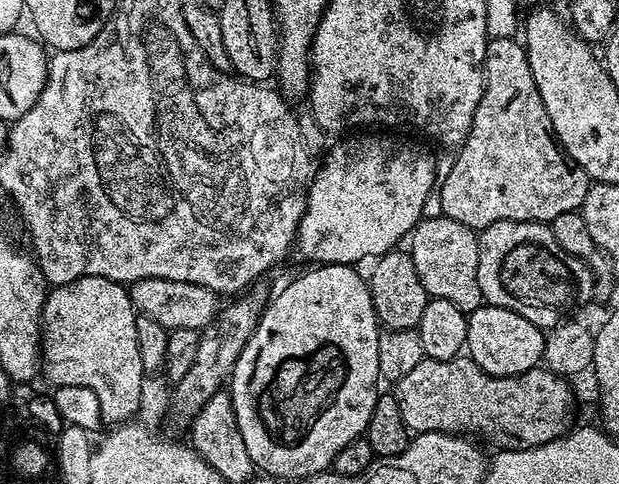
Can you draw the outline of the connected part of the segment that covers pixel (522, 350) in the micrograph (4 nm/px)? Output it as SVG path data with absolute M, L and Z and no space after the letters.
M484 304L469 311L465 353L486 374L503 378L535 369L543 361L545 342L543 327L532 324L532 320L524 320L524 316L508 308Z

